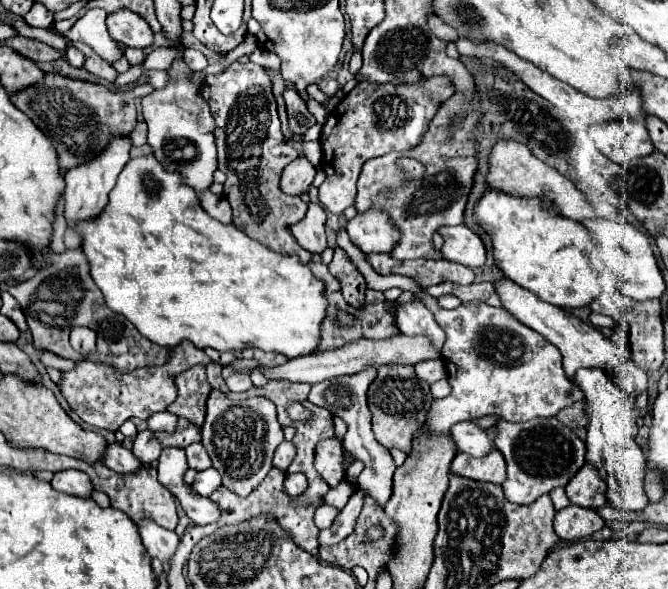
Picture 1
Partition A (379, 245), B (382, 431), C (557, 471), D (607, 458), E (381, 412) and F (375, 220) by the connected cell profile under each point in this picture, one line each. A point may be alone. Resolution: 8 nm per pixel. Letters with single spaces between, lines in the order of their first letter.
A F
B E
C
D

